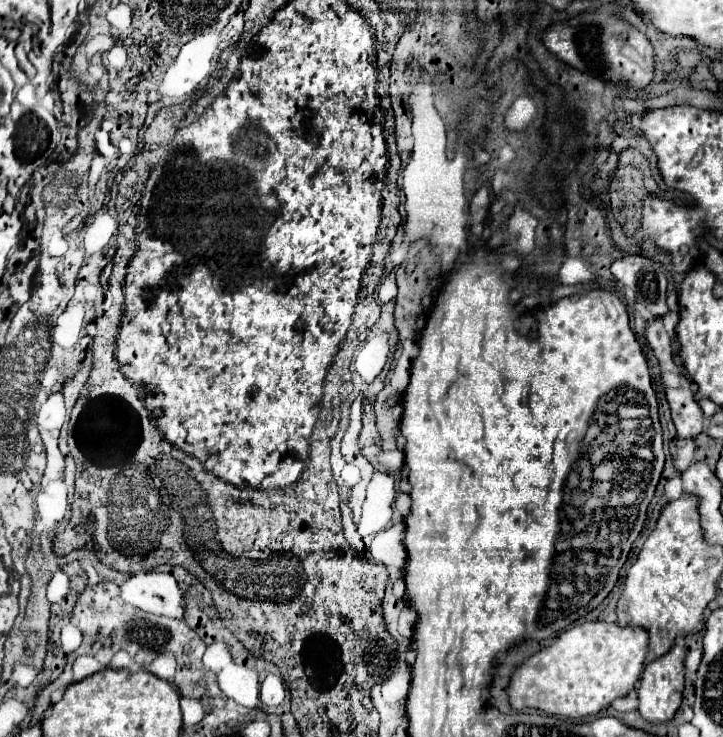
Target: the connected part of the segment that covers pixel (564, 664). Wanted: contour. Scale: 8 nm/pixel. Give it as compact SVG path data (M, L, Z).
M589 621L561 633L549 647L527 657L511 675L509 705L515 711L537 709L545 715L583 719L597 715L617 697L625 697L641 677L649 635L645 629Z

